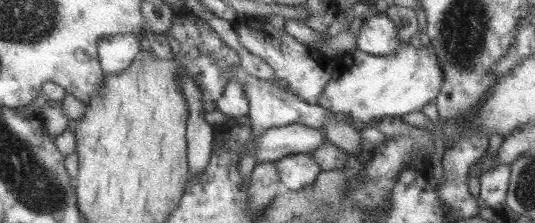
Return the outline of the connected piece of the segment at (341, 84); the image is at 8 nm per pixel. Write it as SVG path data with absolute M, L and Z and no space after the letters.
M404 42L399 51L386 57L377 57L355 49L350 52L353 64L338 78L325 84L317 98L317 104L333 113L343 113L353 120L373 122L383 116L401 117L418 111L437 98L445 84L443 67L431 44L420 49Z

